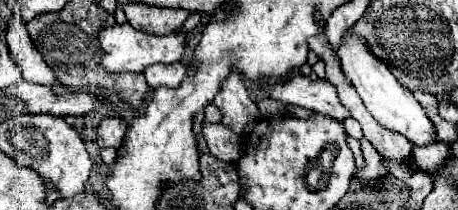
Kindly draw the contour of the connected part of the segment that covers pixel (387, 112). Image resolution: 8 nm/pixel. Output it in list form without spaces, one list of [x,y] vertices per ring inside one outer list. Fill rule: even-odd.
[[[350,34],[344,36],[344,42],[338,48],[338,58],[342,64],[342,72],[352,82],[352,86],[356,88],[364,106],[378,120],[380,126],[408,138],[408,142],[414,146],[426,146],[426,144],[432,144],[438,140],[434,124],[426,116],[424,108],[418,104],[418,100],[412,96],[410,90],[404,90],[398,84],[398,80],[386,68],[386,64],[382,64],[382,60],[378,60],[374,54],[370,54],[370,50],[366,48],[366,42],[362,38],[356,38]]]

